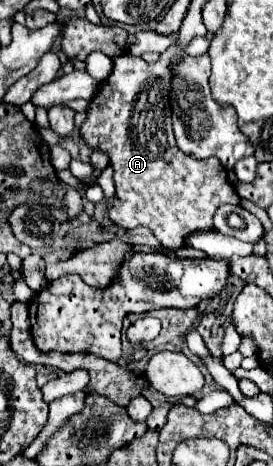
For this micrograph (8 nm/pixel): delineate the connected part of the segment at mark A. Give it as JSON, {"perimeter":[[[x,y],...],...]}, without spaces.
{"perimeter":[[[172,47],[160,55],[156,63],[146,63],[136,55],[120,55],[114,59],[114,69],[110,77],[100,85],[98,95],[90,101],[88,119],[80,127],[80,137],[92,149],[100,149],[108,155],[110,167],[114,169],[114,199],[108,205],[108,217],[112,223],[124,229],[134,227],[148,227],[158,237],[158,241],[166,249],[180,249],[186,237],[194,231],[210,231],[212,217],[216,209],[224,203],[238,205],[240,197],[234,191],[232,183],[228,181],[228,173],[222,173],[222,165],[216,157],[208,159],[194,159],[182,153],[176,147],[174,133],[172,133],[172,113],[168,105],[170,93],[170,69],[168,63],[174,57],[182,57],[184,51],[180,47]]]}

